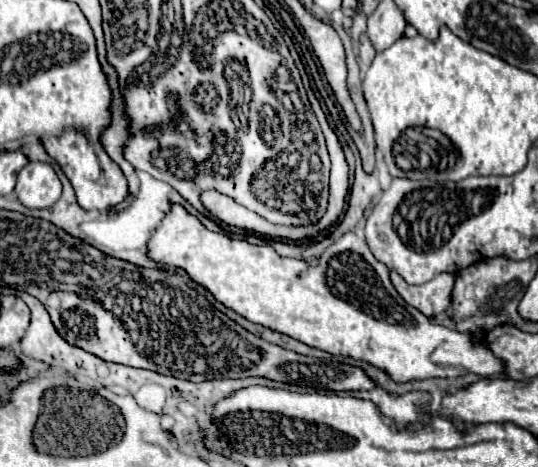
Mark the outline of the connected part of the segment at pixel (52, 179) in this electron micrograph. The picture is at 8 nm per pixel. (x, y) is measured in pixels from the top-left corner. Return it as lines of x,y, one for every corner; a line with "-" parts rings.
29,162
17,176
17,198
29,208
49,208
61,196
61,180
47,162

